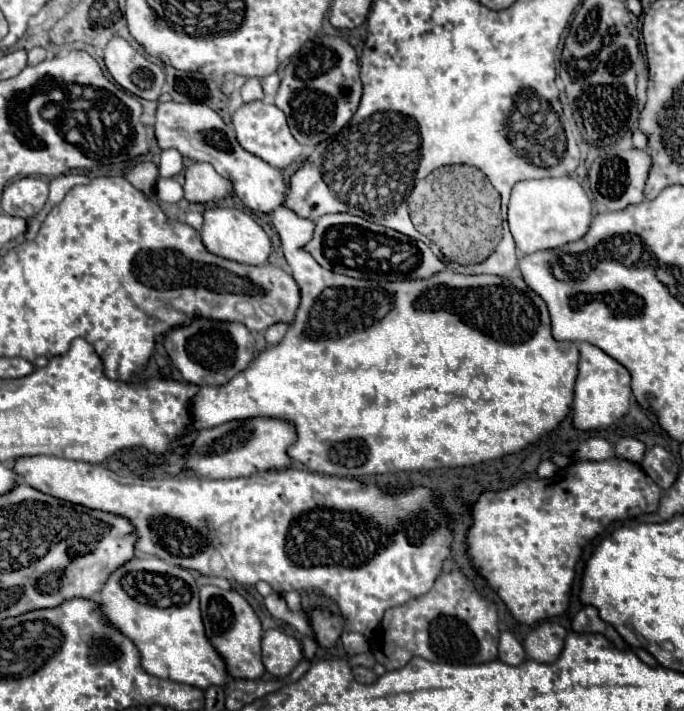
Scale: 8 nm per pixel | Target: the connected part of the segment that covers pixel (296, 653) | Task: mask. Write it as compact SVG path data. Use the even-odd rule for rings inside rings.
M273 628L263 634L261 656L267 672L281 678L287 676L301 662L303 652L293 636L287 636L285 632Z

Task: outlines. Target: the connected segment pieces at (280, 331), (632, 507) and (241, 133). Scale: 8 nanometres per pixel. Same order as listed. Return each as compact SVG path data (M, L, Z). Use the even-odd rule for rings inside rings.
M283 322L273 324L271 328L265 330L265 340L267 340L269 344L279 344L279 342L283 340L285 332L287 332L287 324L283 324Z
M617 456L603 462L573 462L549 480L527 478L507 490L481 494L473 506L469 554L511 614L531 626L567 610L575 564L589 540L613 520L655 512L657 506L659 486L639 464Z
M263 100L247 102L247 104L243 104L241 108L235 110L231 122L233 122L235 134L237 134L237 142L247 152L259 156L261 160L265 160L267 164L271 164L271 166L275 166L279 170L287 168L289 164L293 164L303 154L303 146L291 136L283 112L273 104L267 104Z

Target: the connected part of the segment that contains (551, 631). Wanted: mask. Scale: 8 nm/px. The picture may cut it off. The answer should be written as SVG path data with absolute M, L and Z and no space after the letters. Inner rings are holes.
M541 622L537 624L523 640L523 648L527 656L535 662L555 662L563 650L563 640L567 630L557 622Z

